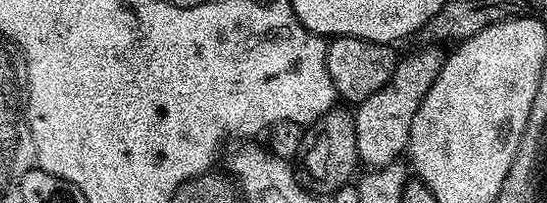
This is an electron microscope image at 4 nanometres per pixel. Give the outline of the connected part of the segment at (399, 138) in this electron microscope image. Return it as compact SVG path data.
M422 47L419 52L398 61L392 78L383 89L372 93L367 100L358 103L354 111L357 156L362 165L377 169L396 161L409 145L411 124L424 96L438 78L445 59L440 47Z

